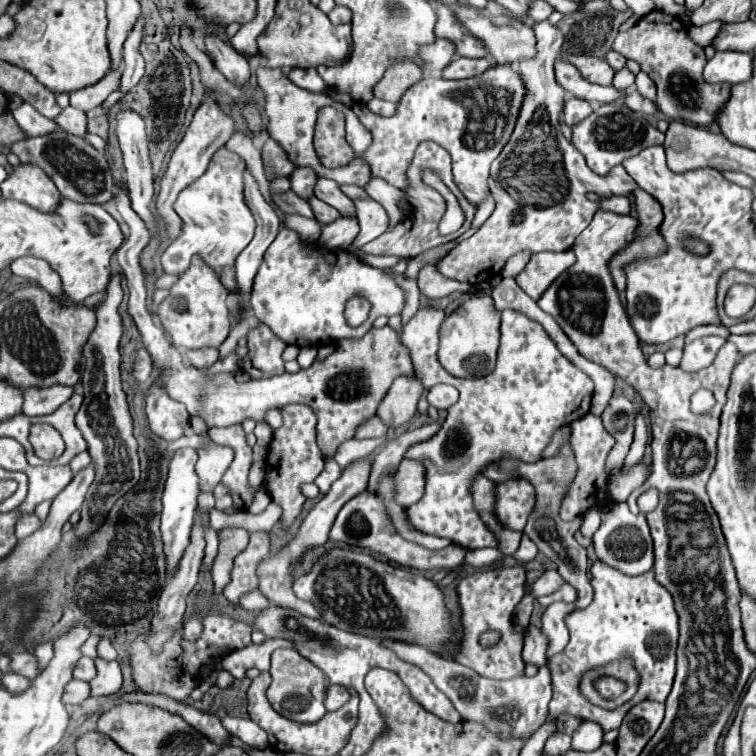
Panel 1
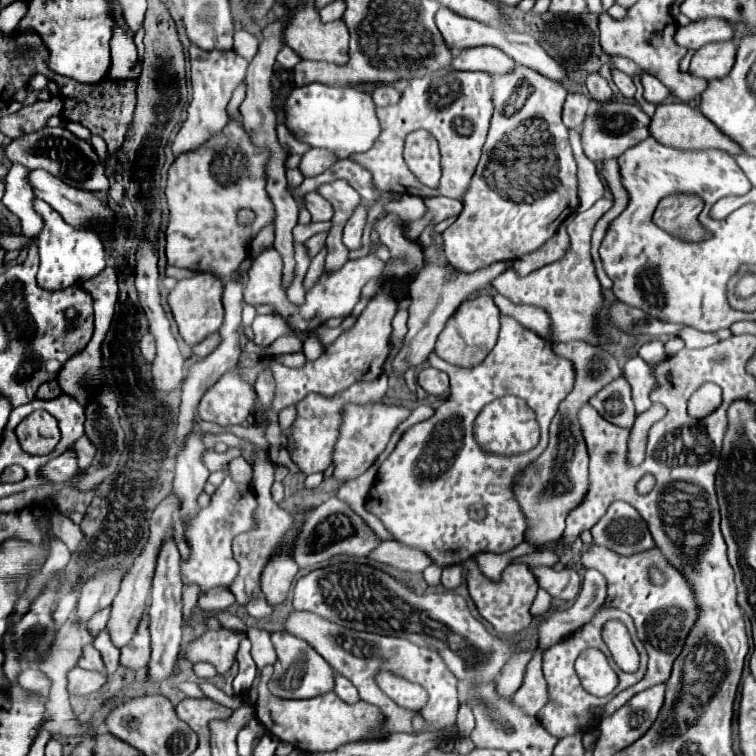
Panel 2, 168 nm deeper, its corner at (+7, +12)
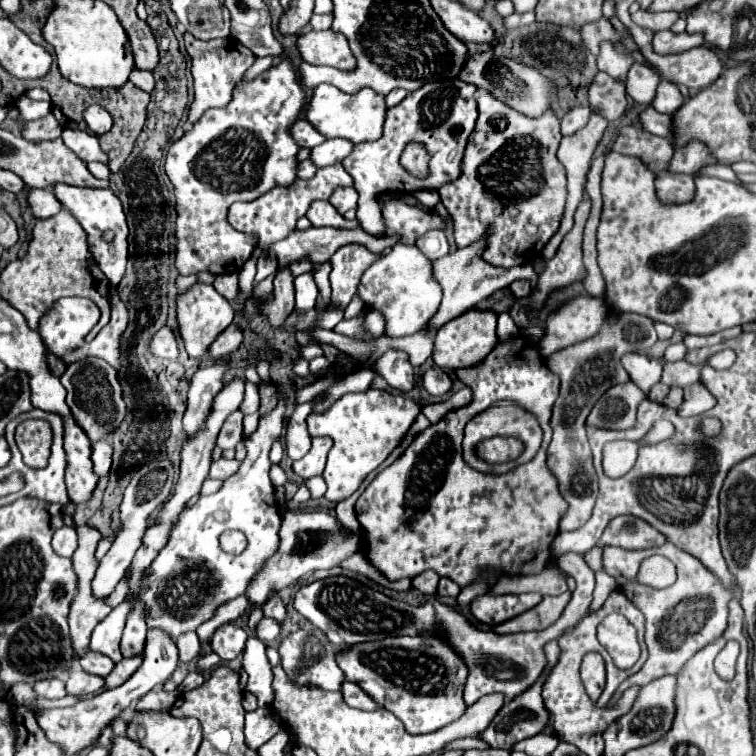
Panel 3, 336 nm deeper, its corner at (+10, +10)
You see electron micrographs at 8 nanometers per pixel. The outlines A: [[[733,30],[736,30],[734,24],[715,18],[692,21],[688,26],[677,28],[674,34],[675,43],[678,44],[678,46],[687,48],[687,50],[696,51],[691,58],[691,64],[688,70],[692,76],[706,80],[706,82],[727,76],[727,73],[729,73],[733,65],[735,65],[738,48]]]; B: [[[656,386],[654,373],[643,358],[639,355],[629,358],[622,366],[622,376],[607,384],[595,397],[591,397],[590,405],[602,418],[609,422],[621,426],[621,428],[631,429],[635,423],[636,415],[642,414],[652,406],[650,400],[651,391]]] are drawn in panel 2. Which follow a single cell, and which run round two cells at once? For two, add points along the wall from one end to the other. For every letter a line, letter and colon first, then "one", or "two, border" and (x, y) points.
A: two, border (734, 40), (710, 41), (695, 50)
B: two, border (622, 375), (631, 388), (631, 398), (636, 414)

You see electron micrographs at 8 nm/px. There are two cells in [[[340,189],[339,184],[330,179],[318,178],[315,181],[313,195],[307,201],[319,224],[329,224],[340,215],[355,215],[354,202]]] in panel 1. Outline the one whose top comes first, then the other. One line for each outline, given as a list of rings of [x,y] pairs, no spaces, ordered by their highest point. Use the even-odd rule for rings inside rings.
[[[318,178],[315,181],[313,196],[317,196],[326,204],[336,208],[341,215],[355,215],[355,206],[352,199],[345,196],[340,190],[339,184],[326,178]]]
[[[310,196],[308,198],[308,205],[310,205],[313,210],[314,217],[319,224],[329,224],[333,220],[337,220],[340,217],[340,212],[336,208],[326,204],[323,200],[320,200],[317,196]]]

